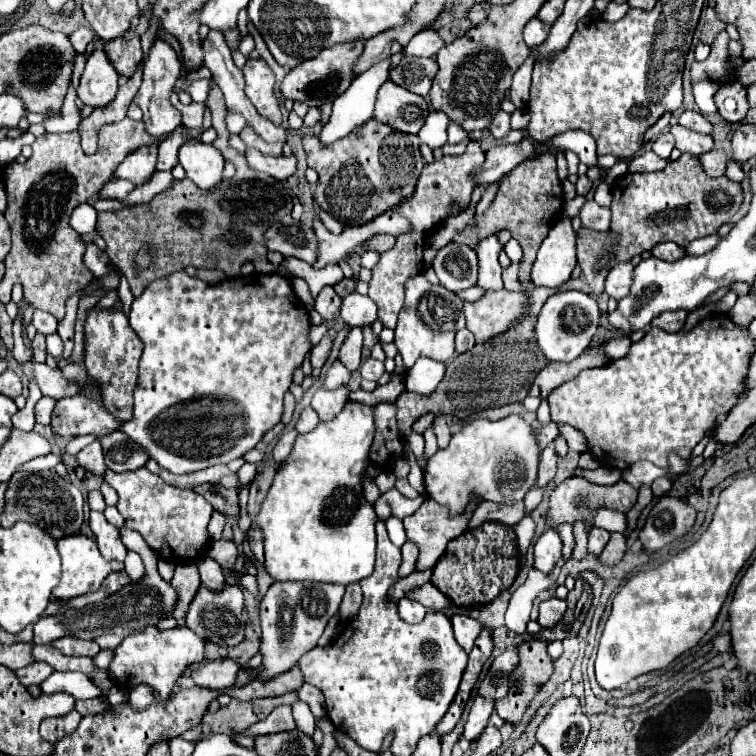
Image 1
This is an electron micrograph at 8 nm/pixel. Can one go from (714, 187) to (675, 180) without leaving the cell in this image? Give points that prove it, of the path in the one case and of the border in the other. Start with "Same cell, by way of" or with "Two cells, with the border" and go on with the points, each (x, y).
Same cell, by way of (702, 185)

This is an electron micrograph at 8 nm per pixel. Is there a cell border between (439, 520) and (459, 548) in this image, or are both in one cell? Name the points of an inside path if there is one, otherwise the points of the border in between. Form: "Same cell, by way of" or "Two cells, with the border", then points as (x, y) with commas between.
Two cells, with the border (432, 571), (437, 562), (445, 555), (449, 542), (466, 531)

